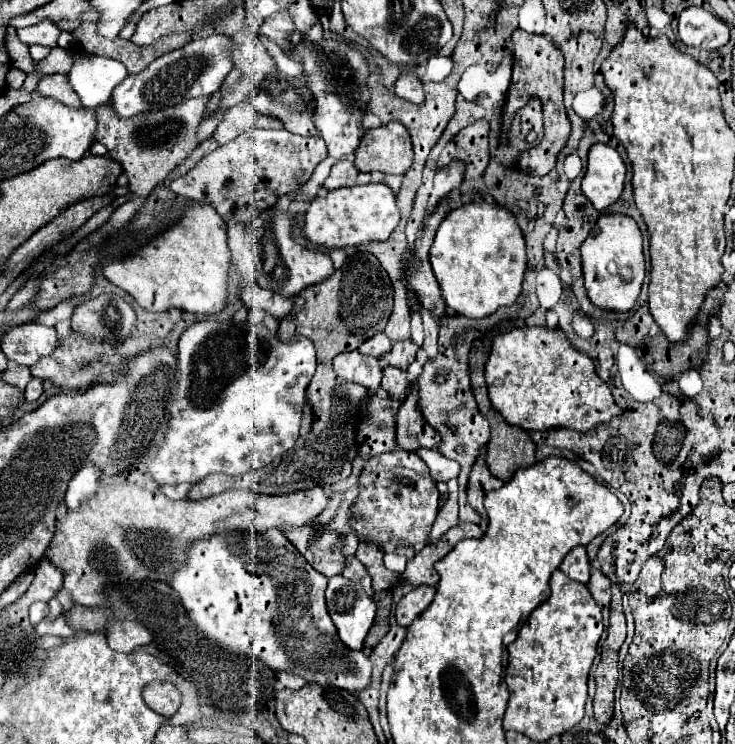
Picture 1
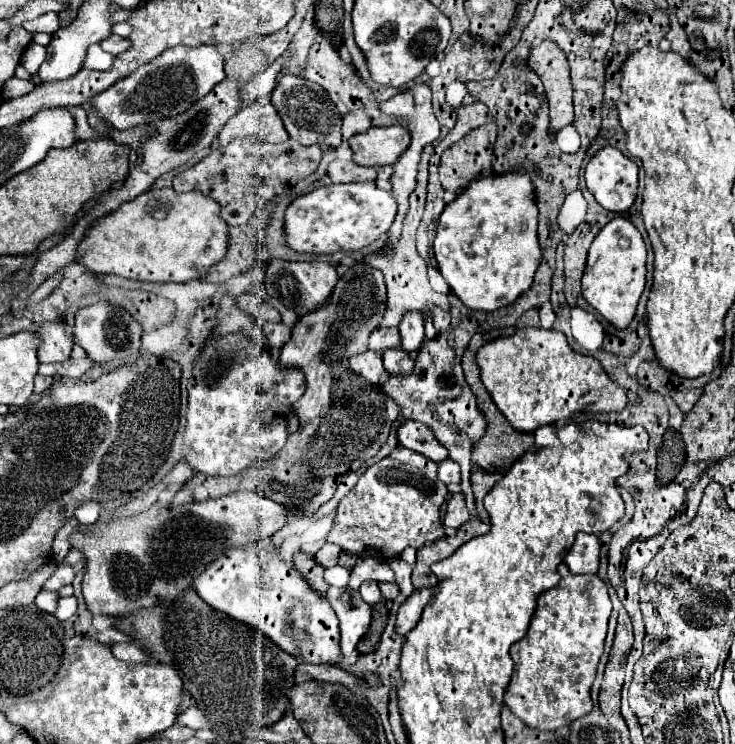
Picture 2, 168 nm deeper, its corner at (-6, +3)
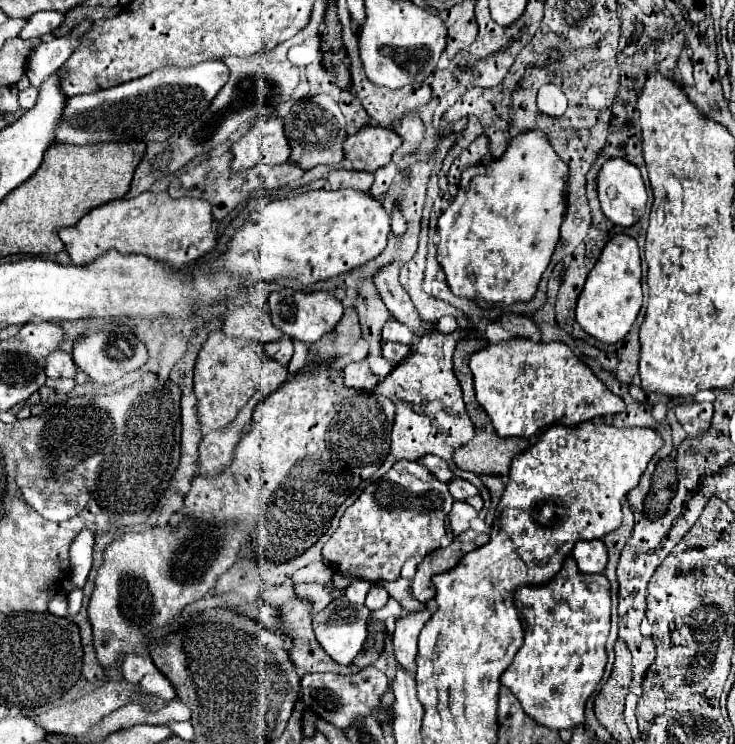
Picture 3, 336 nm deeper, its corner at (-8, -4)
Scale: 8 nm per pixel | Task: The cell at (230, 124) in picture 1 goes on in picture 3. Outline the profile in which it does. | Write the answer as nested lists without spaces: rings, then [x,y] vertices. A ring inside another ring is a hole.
[[[262,117],[262,119],[256,119],[248,133],[244,133],[240,139],[236,139],[232,145],[230,145],[230,153],[234,155],[234,161],[232,161],[232,169],[250,169],[258,163],[270,163],[270,165],[280,165],[284,161],[290,159],[290,145],[284,137],[284,123],[282,119],[278,117]]]

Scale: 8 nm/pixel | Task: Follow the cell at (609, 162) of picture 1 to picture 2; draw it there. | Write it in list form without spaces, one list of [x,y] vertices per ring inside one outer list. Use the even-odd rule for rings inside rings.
[[[602,148],[586,166],[586,186],[610,212],[626,212],[638,192],[638,166],[620,150]]]

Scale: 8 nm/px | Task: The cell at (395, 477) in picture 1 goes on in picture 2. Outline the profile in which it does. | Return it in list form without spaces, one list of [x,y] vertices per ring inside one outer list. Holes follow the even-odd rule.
[[[398,446],[390,456],[382,458],[374,466],[366,468],[366,472],[360,476],[356,486],[340,500],[334,516],[334,526],[326,536],[326,542],[338,544],[344,552],[354,554],[358,558],[378,558],[388,560],[394,556],[400,556],[400,552],[406,546],[422,548],[424,544],[432,544],[434,540],[444,536],[444,526],[440,524],[440,506],[444,504],[448,496],[448,488],[444,482],[436,476],[436,462],[428,460],[426,456],[420,456],[408,448]]]

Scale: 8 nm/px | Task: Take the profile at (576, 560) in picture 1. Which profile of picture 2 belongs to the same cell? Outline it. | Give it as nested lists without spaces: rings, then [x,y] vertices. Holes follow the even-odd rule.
[[[578,532],[576,542],[566,554],[566,564],[572,574],[596,574],[600,562],[600,542],[598,536]]]

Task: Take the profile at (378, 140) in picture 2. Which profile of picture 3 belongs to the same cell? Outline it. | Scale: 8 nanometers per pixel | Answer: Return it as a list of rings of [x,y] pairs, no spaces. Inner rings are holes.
[[[366,127],[344,141],[344,157],[352,161],[354,169],[370,171],[390,163],[392,153],[402,145],[402,137],[388,127]]]

